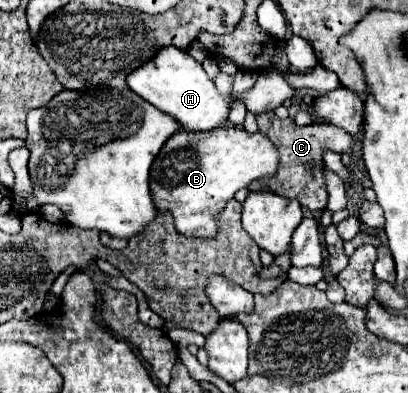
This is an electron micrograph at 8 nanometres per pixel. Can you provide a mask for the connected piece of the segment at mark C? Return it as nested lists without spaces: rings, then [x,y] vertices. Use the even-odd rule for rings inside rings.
[[[272,110],[262,112],[258,116],[258,128],[276,144],[276,148],[280,152],[280,168],[274,178],[264,178],[264,180],[252,182],[250,190],[260,190],[266,186],[270,192],[298,200],[308,210],[322,210],[328,200],[324,175],[320,172],[322,170],[322,166],[320,166],[322,164],[322,148],[330,148],[338,154],[346,154],[348,150],[352,150],[356,136],[350,136],[348,132],[342,132],[340,128],[334,128],[332,124],[296,126],[292,118],[280,120]]]

